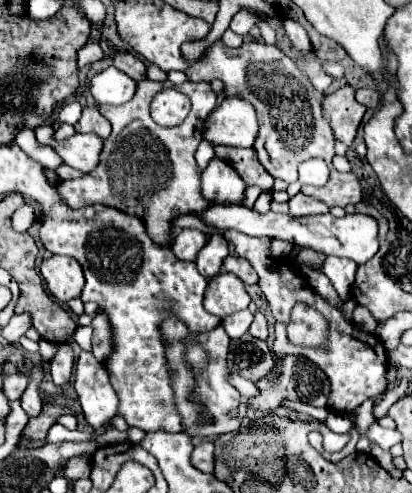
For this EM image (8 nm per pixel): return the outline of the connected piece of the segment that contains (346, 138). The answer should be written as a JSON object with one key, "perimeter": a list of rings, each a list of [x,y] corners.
{"perimeter":[[[346,84],[330,94],[324,94],[322,98],[322,112],[324,116],[328,116],[334,140],[340,140],[348,146],[352,144],[366,112],[366,108],[356,102],[354,94],[356,90],[350,84]]]}

